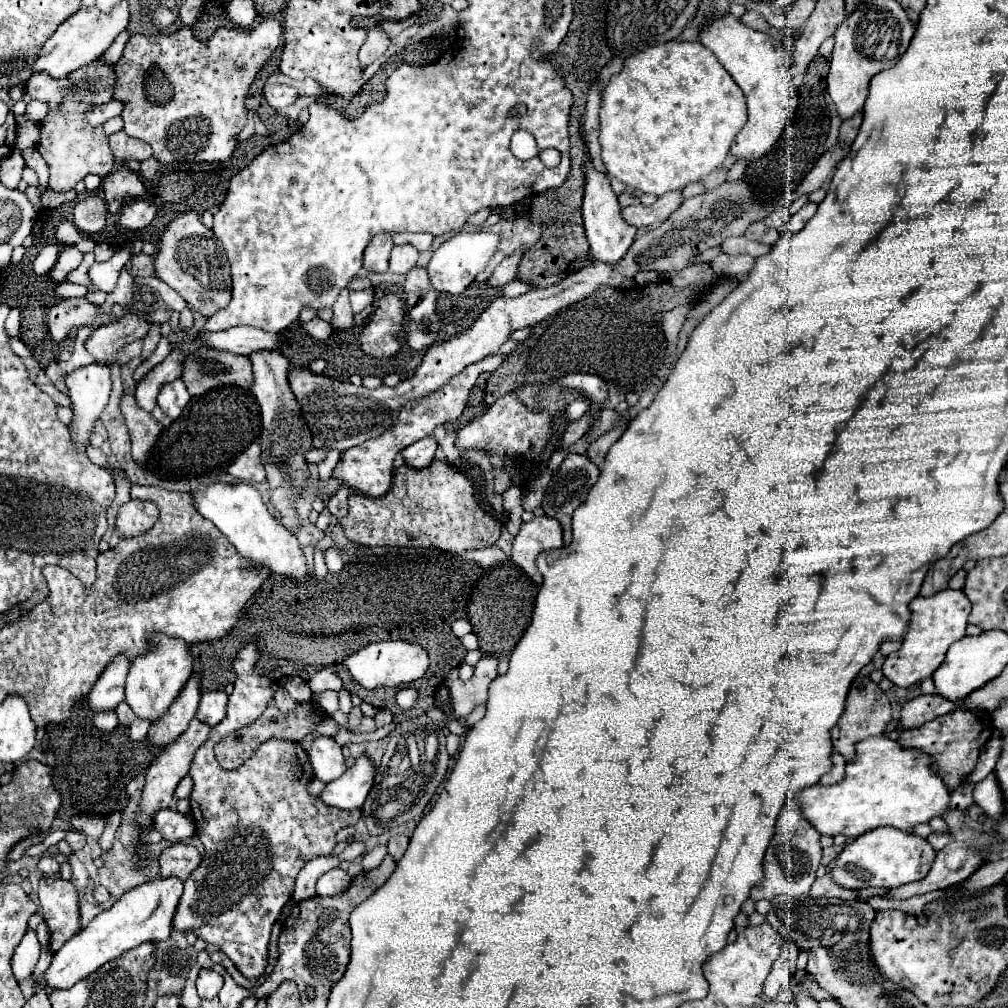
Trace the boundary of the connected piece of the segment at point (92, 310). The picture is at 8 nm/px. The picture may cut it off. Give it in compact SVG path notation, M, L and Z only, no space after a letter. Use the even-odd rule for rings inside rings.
M69 298L51 306L47 316L47 328L53 342L61 342L69 336L71 330L79 330L83 326L99 328L115 322L115 318L101 312L99 306L89 304L85 298Z

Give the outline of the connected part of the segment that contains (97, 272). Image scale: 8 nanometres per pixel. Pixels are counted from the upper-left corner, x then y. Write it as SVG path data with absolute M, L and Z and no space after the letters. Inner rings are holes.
M123 248L123 250L115 252L111 260L107 260L107 262L95 262L95 264L91 266L91 270L89 270L91 282L93 282L99 290L111 294L111 292L115 290L115 286L117 286L119 270L127 264L129 258L131 258L131 252L129 252L127 248Z

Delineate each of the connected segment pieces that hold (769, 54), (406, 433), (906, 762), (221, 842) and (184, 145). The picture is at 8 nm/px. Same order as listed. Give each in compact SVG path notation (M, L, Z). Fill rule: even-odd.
M733 14L715 20L707 30L701 32L699 40L717 56L717 60L725 66L725 70L743 90L747 100L749 120L743 126L743 130L735 136L731 144L731 156L735 158L735 162L755 162L777 144L799 106L799 94L791 82L787 54L779 40L771 38L765 32L757 32L743 26Z
M495 354L495 356L489 356L477 364L471 364L467 366L461 374L457 374L455 378L451 378L439 392L433 392L431 396L427 396L425 400L421 400L419 404L411 404L409 408L405 406L399 414L399 420L395 422L395 426L391 430L387 430L385 434L381 434L379 438L371 438L355 448L349 448L347 452L341 454L341 462L337 464L337 468L333 470L333 476L329 480L327 486L319 484L319 490L317 494L321 498L325 496L331 496L335 492L335 488L339 486L339 482L347 482L349 488L355 488L367 496L383 496L389 486L391 486L391 480L393 480L393 460L397 456L397 452L401 452L401 448L407 448L409 444L425 438L431 434L431 430L439 424L445 424L445 422L453 422L461 416L465 404L467 404L467 392L471 390L471 386L475 384L477 376L481 372L487 372L487 370L495 370L499 368L499 364L503 362L503 354Z
M887 736L867 738L857 744L857 758L847 764L845 778L835 786L811 786L795 796L795 800L803 806L805 818L827 836L843 834L847 838L857 838L869 830L879 826L893 826L903 832L911 832L917 824L927 824L935 816L943 816L949 808L949 788L935 776L931 770L931 756L927 752L919 752L915 748L899 748L899 744Z
M247 644L239 652L233 664L237 672L237 680L235 680L235 690L229 696L227 716L225 720L211 728L207 742L197 750L191 762L189 774L195 786L189 802L191 802L191 814L195 818L197 834L205 846L205 856L199 868L185 880L185 890L173 918L175 932L195 932L195 936L205 940L207 944L217 944L219 950L225 952L235 962L235 966L243 972L243 976L251 980L261 976L261 972L267 966L267 944L269 944L271 928L279 918L283 906L291 900L295 876L299 874L299 870L309 860L331 854L333 848L337 846L335 840L337 830L345 826L353 826L361 818L361 810L331 808L325 806L315 796L307 794L307 784L313 778L313 772L305 750L297 742L275 740L275 738L267 740L265 744L259 746L259 750L253 752L253 758L249 758L245 764L241 764L235 770L225 770L217 764L213 756L213 746L229 733L249 725L249 722L255 722L275 694L275 684L269 678L253 672L253 664L257 656L259 654L253 644Z
M273 18L261 20L257 26L251 28L219 28L206 44L197 42L189 28L181 28L173 34L159 36L131 36L125 44L121 60L113 66L113 98L125 102L121 112L121 118L125 122L123 130L129 136L147 142L153 148L153 158L161 164L227 160L237 146L237 134L247 122L247 90L261 66L265 64L265 60L270 58L279 46L279 36L281 24ZM241 62L247 62L250 67L238 68Z

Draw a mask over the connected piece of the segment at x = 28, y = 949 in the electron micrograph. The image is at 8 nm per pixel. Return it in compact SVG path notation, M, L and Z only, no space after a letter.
M29 930L21 944L15 948L15 956L13 956L13 976L17 978L17 982L23 982L23 978L29 978L37 960L39 960L39 952L41 946L37 942L37 936L33 930Z

